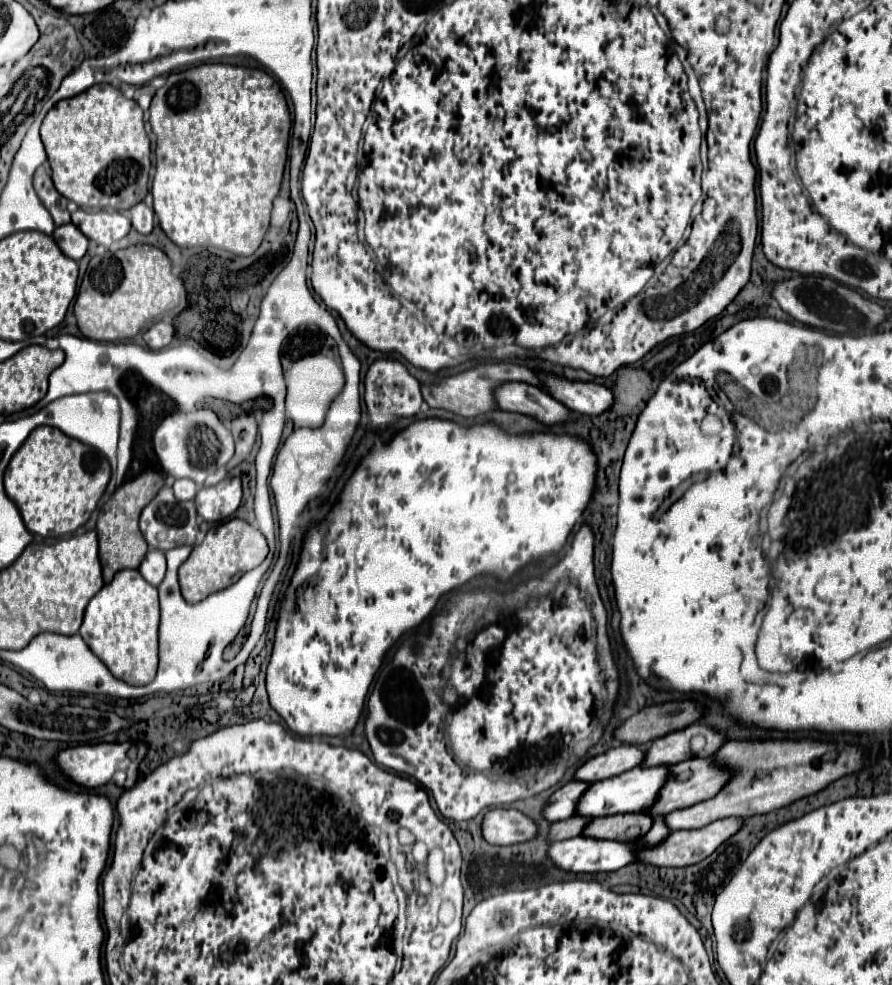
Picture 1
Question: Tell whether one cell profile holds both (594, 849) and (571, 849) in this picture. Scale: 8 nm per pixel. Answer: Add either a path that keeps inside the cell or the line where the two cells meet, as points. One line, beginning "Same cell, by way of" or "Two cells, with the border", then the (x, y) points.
Same cell, by way of (574, 845)

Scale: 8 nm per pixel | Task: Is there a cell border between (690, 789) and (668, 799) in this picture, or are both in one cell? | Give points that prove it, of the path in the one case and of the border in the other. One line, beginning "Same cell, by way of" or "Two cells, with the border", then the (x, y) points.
Same cell, by way of (679, 788)

